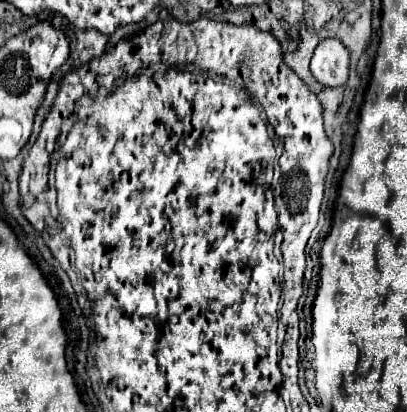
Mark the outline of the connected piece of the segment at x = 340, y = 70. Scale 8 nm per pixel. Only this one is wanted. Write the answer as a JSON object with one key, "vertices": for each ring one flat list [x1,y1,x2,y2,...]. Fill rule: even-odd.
{"vertices":[[336,38,322,40,310,60,310,70,324,86,342,86,348,80,348,50]]}

